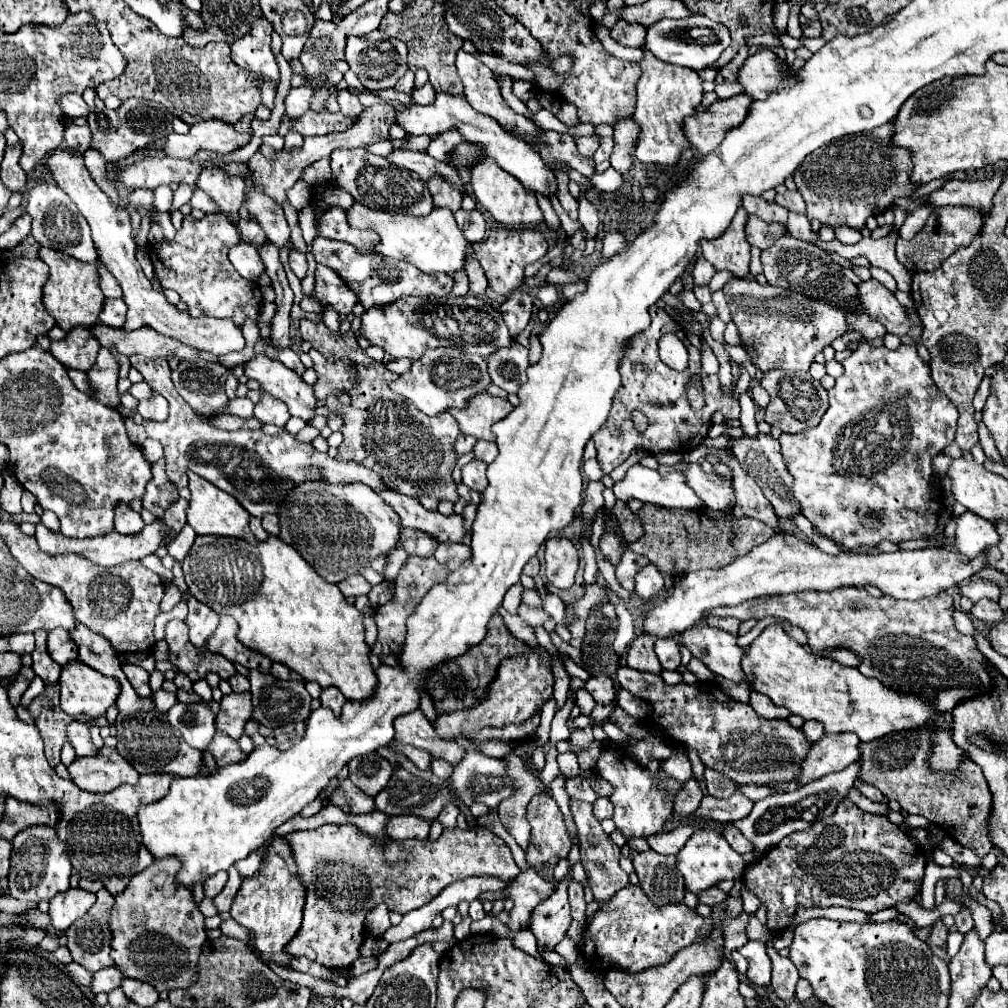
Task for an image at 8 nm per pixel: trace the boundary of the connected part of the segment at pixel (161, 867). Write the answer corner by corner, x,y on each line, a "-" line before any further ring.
175,857
153,861
115,897
115,907
111,909
111,957
115,965
127,977
151,983
157,991
189,989
195,983
197,959
207,939
205,917
193,901
191,889
175,883
177,869
179,861

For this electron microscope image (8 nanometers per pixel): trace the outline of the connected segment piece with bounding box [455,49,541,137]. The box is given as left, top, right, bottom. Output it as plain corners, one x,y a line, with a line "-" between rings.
459,49
459,51
457,51
457,61
455,61
455,65
457,65
457,73
459,73
461,81
463,81
465,99
467,99
467,103
469,103
475,111
479,111
479,113
483,113
483,115
493,117
495,121
499,121
501,125
507,125
507,129
517,131
517,133
529,133
529,135
533,135
533,137
541,133
541,129
539,129
533,121
529,121
527,117
523,117
523,115
515,113
515,111
513,111
513,109
511,109
505,101
503,101
501,91
499,91
499,83
495,81
493,71
491,71
489,67
485,67
483,63
479,63
473,55
465,53
463,49

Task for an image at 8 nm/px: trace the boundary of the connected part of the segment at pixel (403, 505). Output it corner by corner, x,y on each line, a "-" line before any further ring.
391,489
377,491
377,493
383,497
383,501
387,505
391,505
395,509
395,513
401,519
401,527
425,531
431,537
435,537
439,543
443,543
443,541
451,541
451,543
465,541
467,533
465,533
461,515
453,513
451,517
445,517
439,511
427,511
417,499
405,497
405,495
391,491

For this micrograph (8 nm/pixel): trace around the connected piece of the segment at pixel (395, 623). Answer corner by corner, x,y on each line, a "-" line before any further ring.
409,557
405,567
399,571
397,579
395,579
395,593
393,593
393,599
381,607
375,609
375,623
377,623
377,629
379,629
379,635
377,635
377,643
375,643
375,655
393,655
401,649
403,641
405,641
405,619
415,611
415,607
419,605
419,601
425,597
425,593
441,579
445,579
445,575
449,573
447,567
439,565
433,557

